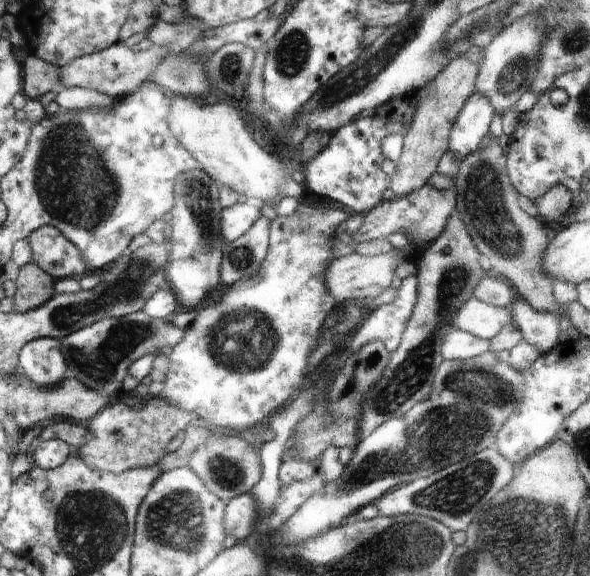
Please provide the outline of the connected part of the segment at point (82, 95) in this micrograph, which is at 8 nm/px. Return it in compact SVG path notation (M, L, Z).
M76 86L58 93L54 103L57 109L87 110L91 106L98 106L108 110L115 103L115 99L95 89Z

